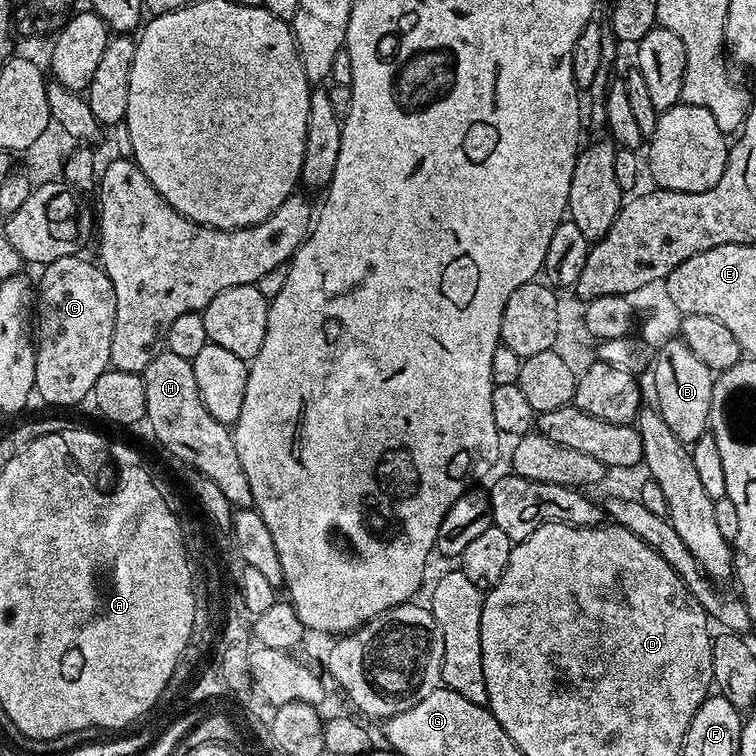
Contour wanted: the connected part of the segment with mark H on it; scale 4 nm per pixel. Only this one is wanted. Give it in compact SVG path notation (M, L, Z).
M162 350L143 372L146 386L146 424L152 427L156 440L172 456L193 468L193 473L210 478L232 504L233 509L253 507L250 478L242 470L238 450L229 425L218 422L206 410L191 360Z

